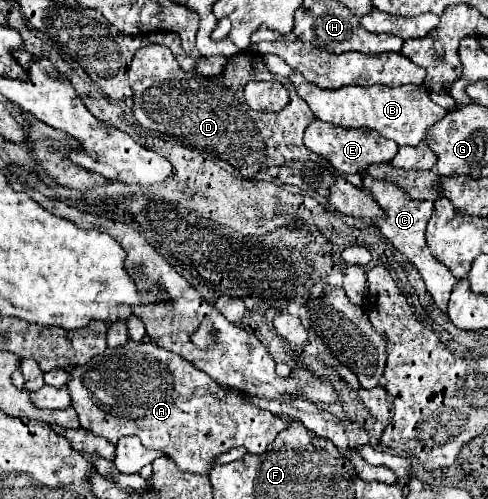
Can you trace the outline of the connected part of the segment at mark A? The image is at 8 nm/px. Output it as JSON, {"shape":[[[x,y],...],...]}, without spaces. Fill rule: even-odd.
{"shape":[[[130,339],[126,345],[122,345],[122,347],[118,347],[118,349],[110,349],[110,347],[108,347],[102,355],[96,355],[88,365],[72,367],[70,373],[72,373],[72,377],[70,377],[70,381],[68,381],[68,391],[70,391],[70,395],[72,395],[72,407],[76,409],[76,413],[78,413],[78,417],[80,417],[80,427],[82,427],[82,429],[92,431],[92,433],[98,435],[98,437],[104,437],[104,439],[108,439],[110,443],[116,443],[116,441],[118,441],[120,437],[124,437],[124,435],[136,435],[136,437],[140,437],[140,441],[142,441],[144,447],[166,451],[166,455],[178,465],[178,469],[180,469],[180,471],[188,471],[188,473],[208,475],[210,469],[214,467],[214,461],[216,461],[220,455],[224,455],[226,451],[234,449],[234,447],[246,447],[248,453],[262,453],[262,451],[266,449],[266,445],[276,439],[276,435],[278,435],[280,431],[284,431],[286,427],[290,427],[290,421],[280,419],[280,417],[276,417],[274,413],[270,413],[270,411],[266,411],[266,409],[260,409],[260,407],[256,407],[256,405],[250,405],[250,401],[244,399],[244,393],[242,393],[240,389],[232,389],[232,387],[218,385],[214,379],[210,379],[210,375],[198,371],[198,369],[196,369],[194,365],[190,365],[186,359],[182,359],[180,355],[176,355],[176,353],[172,353],[172,351],[168,351],[168,349],[158,347],[158,345],[152,343],[152,341],[134,341],[134,339]]]}

